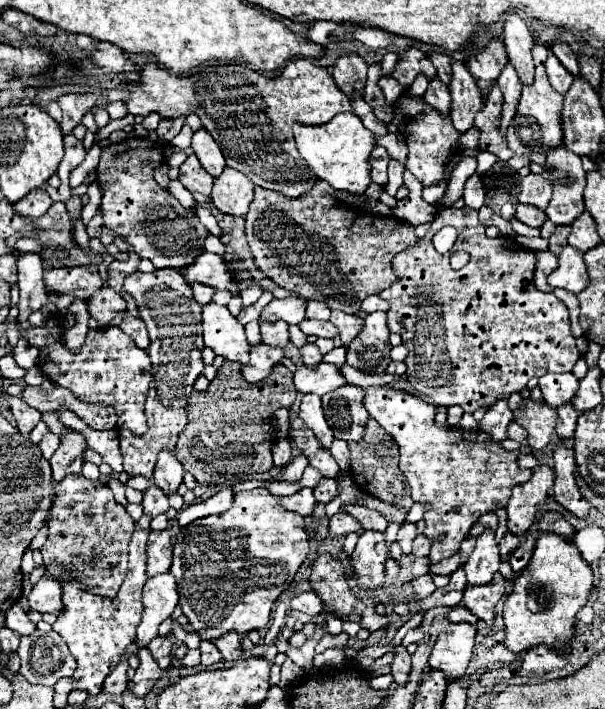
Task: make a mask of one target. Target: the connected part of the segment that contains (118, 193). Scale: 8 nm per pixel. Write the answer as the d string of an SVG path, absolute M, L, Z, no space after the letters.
M134 139L124 145L108 145L96 167L96 181L104 195L104 225L118 237L124 237L136 255L150 259L154 267L182 269L188 261L196 259L196 253L204 251L204 237L208 231L198 221L196 213L188 213L186 209L174 211L178 201L154 181L154 169L164 163L166 145L164 139Z

